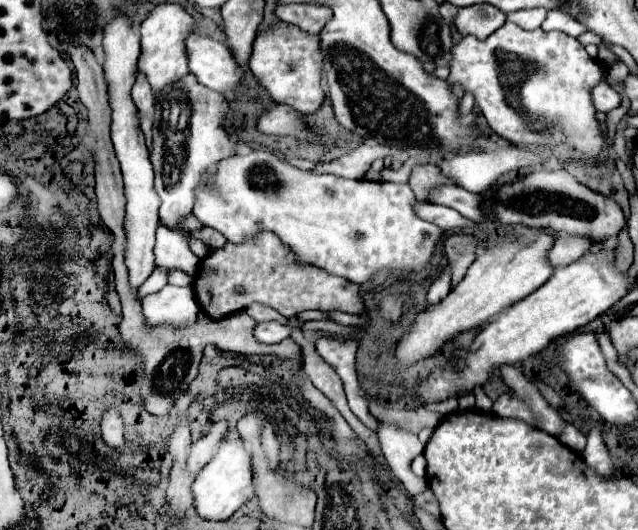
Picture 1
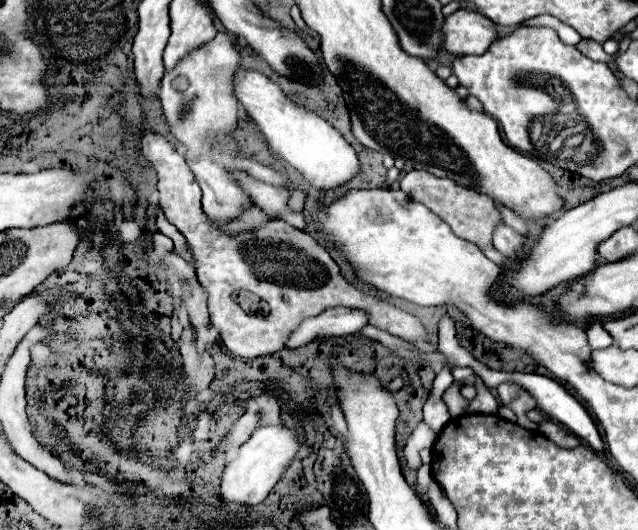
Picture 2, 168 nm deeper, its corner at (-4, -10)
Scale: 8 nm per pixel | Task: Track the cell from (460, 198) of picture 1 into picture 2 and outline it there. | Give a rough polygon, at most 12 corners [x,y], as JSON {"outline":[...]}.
{"outline":[[506,224],[494,230],[494,246],[510,260],[518,260],[524,238]]}

